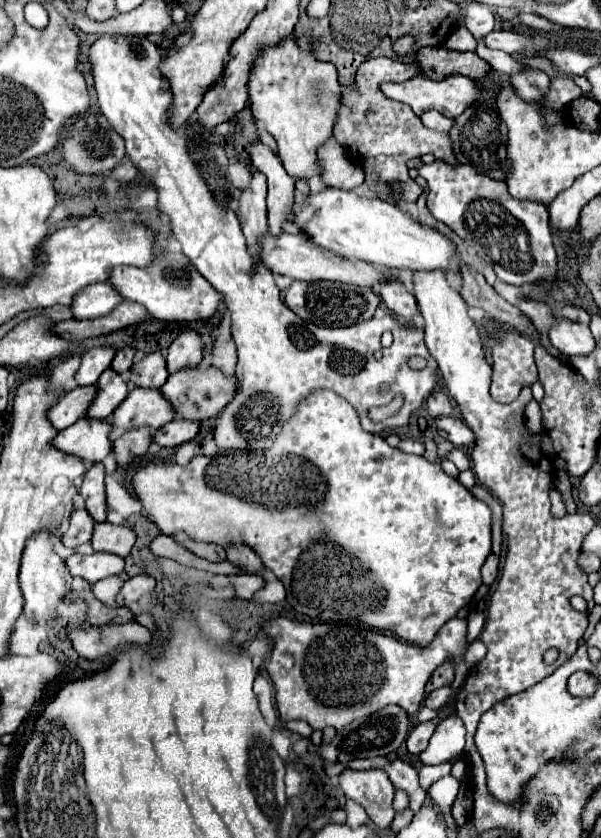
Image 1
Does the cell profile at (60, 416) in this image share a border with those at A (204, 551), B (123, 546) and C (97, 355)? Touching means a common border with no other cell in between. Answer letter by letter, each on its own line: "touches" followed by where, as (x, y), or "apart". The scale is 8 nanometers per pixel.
A: apart
B: apart
C: touches (86, 386)

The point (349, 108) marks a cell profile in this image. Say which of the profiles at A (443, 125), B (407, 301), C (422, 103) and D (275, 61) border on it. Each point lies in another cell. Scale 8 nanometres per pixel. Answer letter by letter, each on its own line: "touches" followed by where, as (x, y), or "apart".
A: touches (430, 128)
B: apart
C: touches (396, 100)
D: touches (338, 112)

